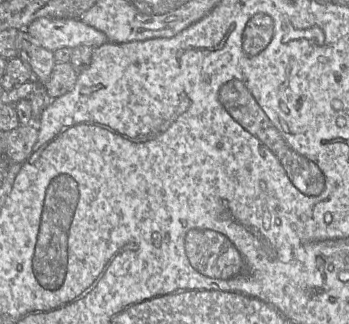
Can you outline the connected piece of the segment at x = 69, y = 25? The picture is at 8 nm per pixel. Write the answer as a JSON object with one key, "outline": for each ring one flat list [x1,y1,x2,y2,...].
{"outline":[[41,17,30,23,25,31,43,48,52,52,81,45,96,48,109,42,103,32,86,25,80,19]]}

